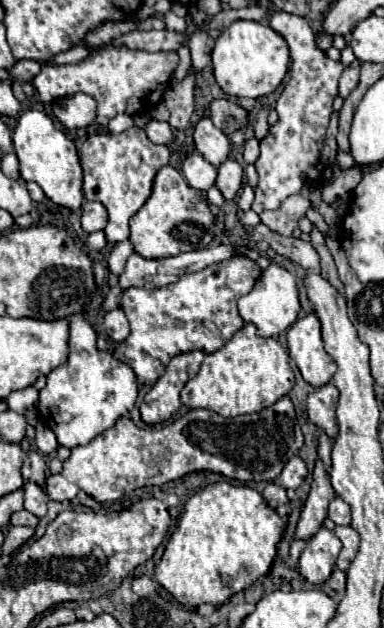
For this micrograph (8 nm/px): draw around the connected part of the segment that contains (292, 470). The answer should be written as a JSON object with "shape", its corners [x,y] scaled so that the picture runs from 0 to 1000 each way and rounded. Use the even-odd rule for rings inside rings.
{"shape":[[[763,726],[763,729],[742,739],[727,764],[732,764],[732,774],[737,774],[737,777],[768,780],[768,777],[779,777],[779,774],[789,771],[794,758],[799,758],[799,742],[794,742],[794,736],[784,732],[784,726]]]}

